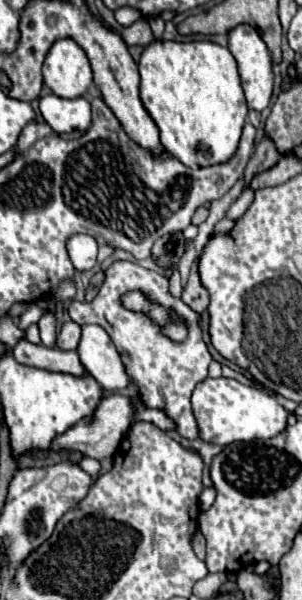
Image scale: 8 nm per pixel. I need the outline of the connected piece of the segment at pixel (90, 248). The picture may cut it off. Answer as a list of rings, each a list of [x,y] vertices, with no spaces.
[[[75,234],[67,240],[67,252],[77,270],[91,270],[97,260],[97,240],[89,234]]]

